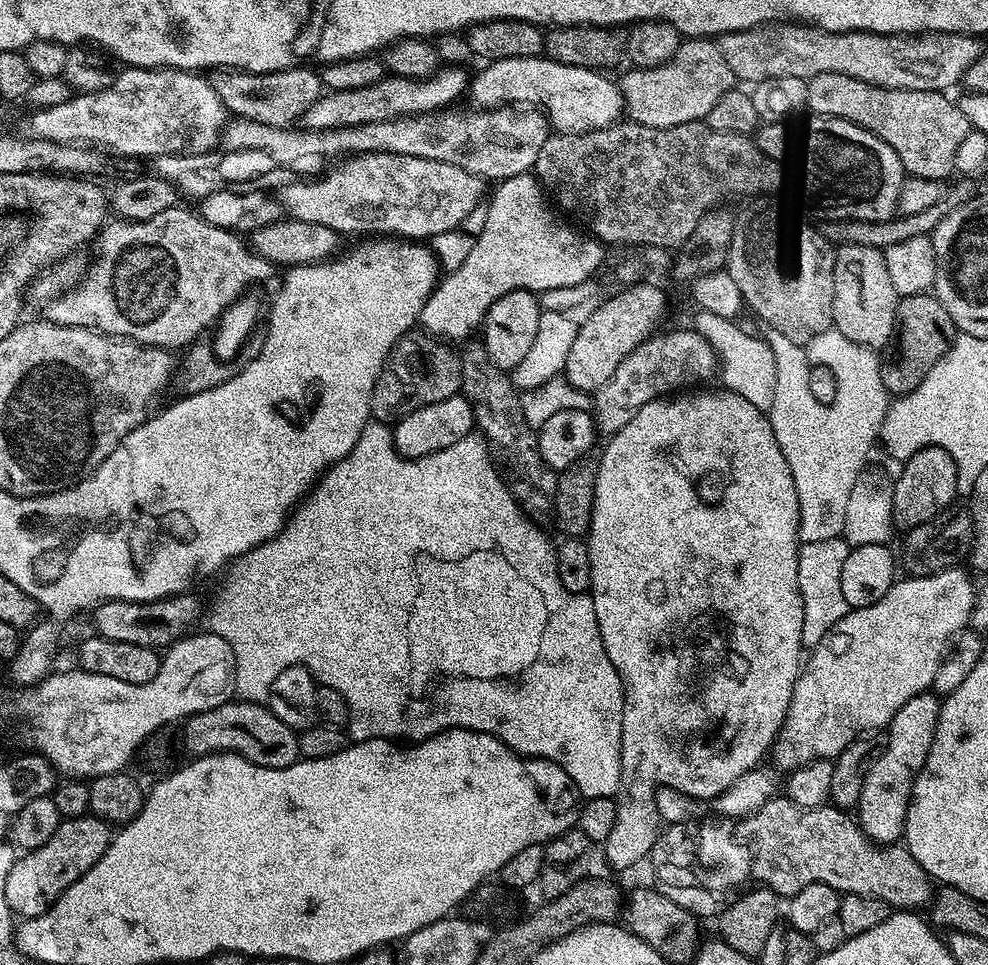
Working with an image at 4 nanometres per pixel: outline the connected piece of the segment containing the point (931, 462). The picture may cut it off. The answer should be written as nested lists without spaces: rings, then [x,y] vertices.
[[[938,446],[918,450],[906,461],[903,461],[900,477],[895,477],[892,489],[894,502],[892,503],[892,523],[897,529],[907,530],[914,526],[922,526],[922,522],[930,522],[944,508],[957,499],[956,467],[954,458],[946,454]]]

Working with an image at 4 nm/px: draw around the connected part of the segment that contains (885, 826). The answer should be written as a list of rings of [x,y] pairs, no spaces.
[[[931,691],[918,694],[894,714],[888,723],[886,735],[888,745],[882,750],[878,762],[870,766],[866,782],[862,782],[862,798],[858,805],[860,829],[877,844],[895,844],[904,835],[904,823],[912,797],[912,784],[922,770],[934,742],[934,730],[940,717],[939,695]]]

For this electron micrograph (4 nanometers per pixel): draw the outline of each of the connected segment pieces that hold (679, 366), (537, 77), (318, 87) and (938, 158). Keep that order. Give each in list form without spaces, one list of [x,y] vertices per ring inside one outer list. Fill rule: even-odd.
[[[691,327],[658,334],[650,335],[633,352],[626,354],[626,358],[618,362],[618,370],[610,374],[610,382],[594,393],[594,419],[601,433],[611,434],[622,430],[622,426],[626,426],[626,422],[630,422],[630,418],[634,418],[634,414],[646,406],[646,402],[699,385],[696,384],[699,380],[708,380],[712,371],[717,371],[715,352]]]
[[[541,54],[539,56],[523,56],[522,58],[502,58],[501,60],[494,60],[483,65],[484,69],[481,70],[477,76],[473,75],[470,80],[470,97],[477,109],[491,110],[494,108],[502,108],[505,106],[531,106],[533,109],[539,110],[544,113],[549,125],[557,133],[569,132],[570,134],[582,134],[583,132],[593,132],[594,130],[602,130],[606,126],[617,123],[621,119],[622,113],[625,111],[624,96],[620,93],[620,85],[615,79],[611,80],[611,75],[605,74],[603,71],[594,68],[583,68],[582,66],[566,66],[562,62],[554,62],[549,60],[547,56]]]
[[[293,66],[286,70],[278,70],[270,74],[254,74],[253,72],[238,72],[235,70],[216,70],[211,73],[210,79],[218,98],[222,98],[225,108],[233,117],[242,120],[253,120],[262,122],[268,126],[278,126],[286,128],[295,125],[297,121],[304,117],[306,110],[318,102],[318,98],[326,91],[325,81],[312,68],[308,66]]]
[[[818,74],[808,79],[806,90],[807,111],[812,116],[829,116],[842,118],[846,122],[854,122],[866,130],[873,132],[882,142],[886,142],[898,154],[905,173],[909,177],[930,178],[941,182],[947,181],[948,175],[954,172],[954,154],[958,154],[958,146],[962,146],[970,125],[966,114],[962,114],[959,103],[951,100],[951,95],[930,90],[890,90],[882,86],[870,86],[870,82],[858,82],[858,78],[850,78],[850,74]]]

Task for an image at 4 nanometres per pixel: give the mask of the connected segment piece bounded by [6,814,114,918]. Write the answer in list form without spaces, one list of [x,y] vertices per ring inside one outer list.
[[[85,814],[61,819],[58,830],[54,830],[54,838],[50,842],[42,842],[42,846],[27,849],[14,862],[9,876],[6,877],[6,902],[17,917],[41,916],[51,904],[56,903],[70,885],[78,882],[90,866],[102,858],[114,835],[109,821],[98,816]]]

